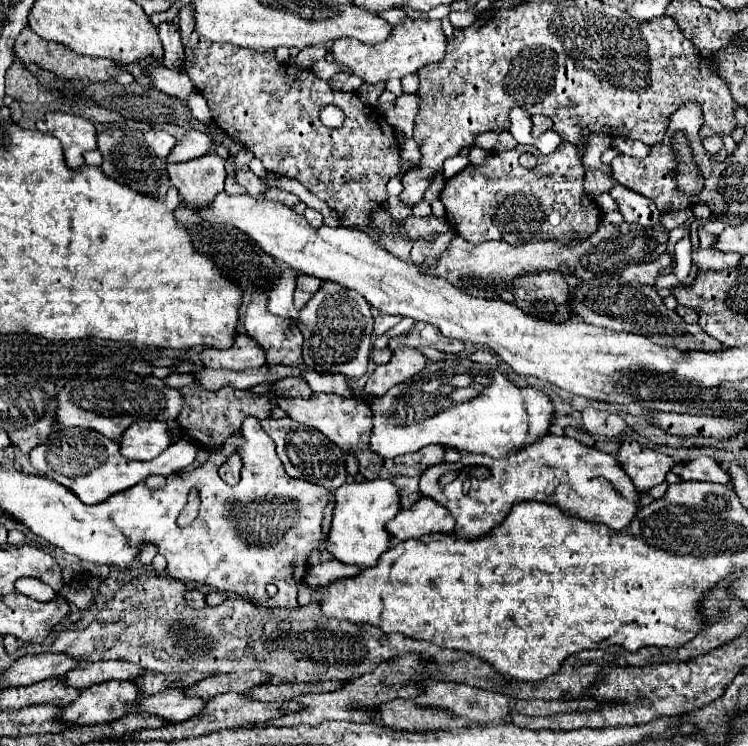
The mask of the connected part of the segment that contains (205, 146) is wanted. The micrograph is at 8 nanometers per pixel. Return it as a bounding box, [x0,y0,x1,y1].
[165,129,213,163]

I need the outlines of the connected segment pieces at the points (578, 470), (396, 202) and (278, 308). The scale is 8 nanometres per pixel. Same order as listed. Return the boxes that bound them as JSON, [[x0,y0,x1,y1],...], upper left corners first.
[[419,435,639,537],[385,196,412,221],[269,267,297,319]]

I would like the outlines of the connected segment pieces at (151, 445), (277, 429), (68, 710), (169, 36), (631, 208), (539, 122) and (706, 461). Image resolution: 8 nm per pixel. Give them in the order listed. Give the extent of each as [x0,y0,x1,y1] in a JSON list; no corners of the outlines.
[[121,421,173,461],[261,417,347,491],[61,681,139,725],[159,23,183,71],[609,183,661,227],[531,115,553,139],[683,457,731,483]]

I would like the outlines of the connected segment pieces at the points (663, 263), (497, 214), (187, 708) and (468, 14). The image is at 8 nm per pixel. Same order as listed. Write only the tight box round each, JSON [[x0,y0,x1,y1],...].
[[621,253,673,285],[445,143,601,245],[135,689,205,723],[449,11,475,29]]

